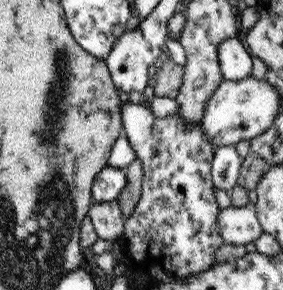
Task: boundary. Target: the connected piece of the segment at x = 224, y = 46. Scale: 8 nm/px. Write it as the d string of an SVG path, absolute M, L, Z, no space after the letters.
M242 35L221 42L218 59L223 80L238 81L251 75L252 55L245 47Z

